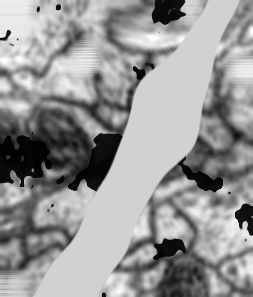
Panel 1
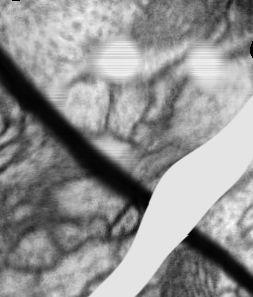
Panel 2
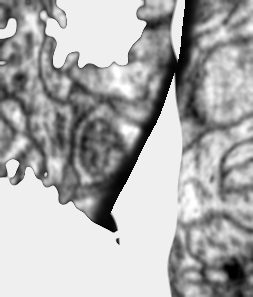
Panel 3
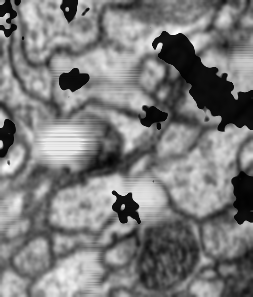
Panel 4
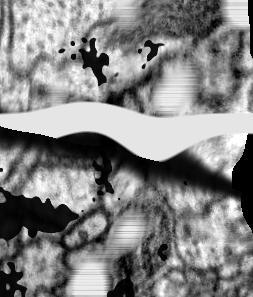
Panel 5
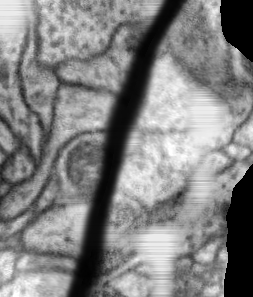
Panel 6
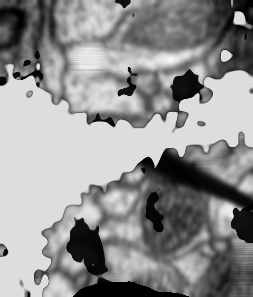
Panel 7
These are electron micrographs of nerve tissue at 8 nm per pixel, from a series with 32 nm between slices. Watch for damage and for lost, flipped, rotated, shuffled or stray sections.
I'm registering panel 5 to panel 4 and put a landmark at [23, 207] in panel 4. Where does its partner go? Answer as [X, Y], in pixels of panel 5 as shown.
[2, 179]

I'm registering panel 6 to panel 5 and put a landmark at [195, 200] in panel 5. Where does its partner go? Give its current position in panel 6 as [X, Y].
[171, 193]

